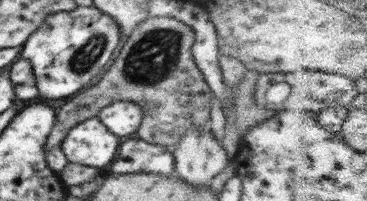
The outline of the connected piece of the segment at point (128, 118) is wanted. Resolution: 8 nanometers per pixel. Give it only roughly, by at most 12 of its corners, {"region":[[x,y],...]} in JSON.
{"region":[[117,101],[97,116],[113,135],[136,136],[144,113],[139,103]]}

